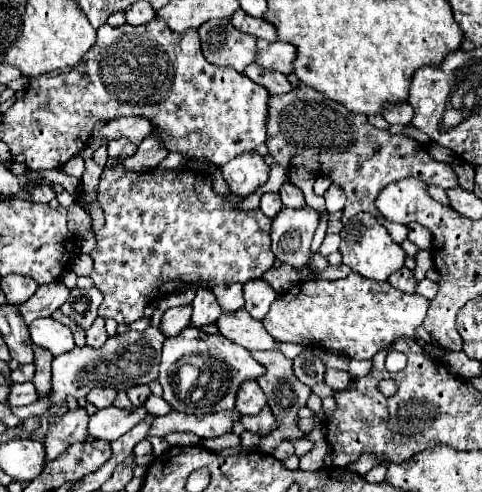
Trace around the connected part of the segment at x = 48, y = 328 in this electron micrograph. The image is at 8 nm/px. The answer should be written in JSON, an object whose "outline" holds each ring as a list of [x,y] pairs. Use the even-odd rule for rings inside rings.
{"outline":[[[51,316],[33,320],[29,326],[29,332],[31,332],[33,344],[47,348],[53,356],[59,356],[63,352],[71,352],[71,348],[75,348],[71,328],[53,320]]]}

